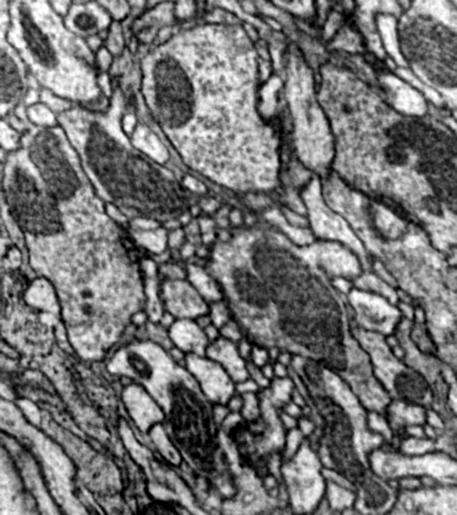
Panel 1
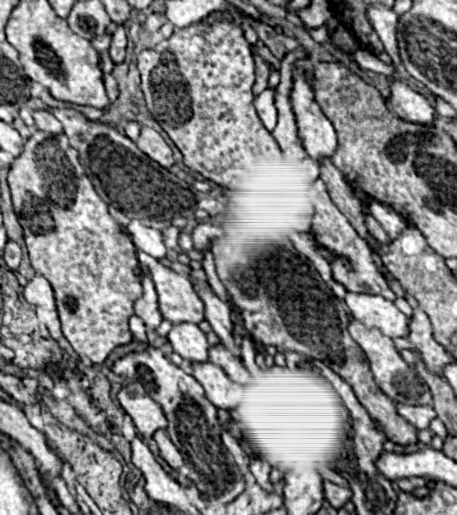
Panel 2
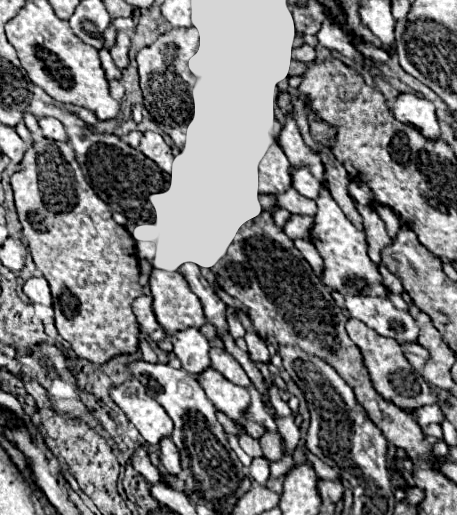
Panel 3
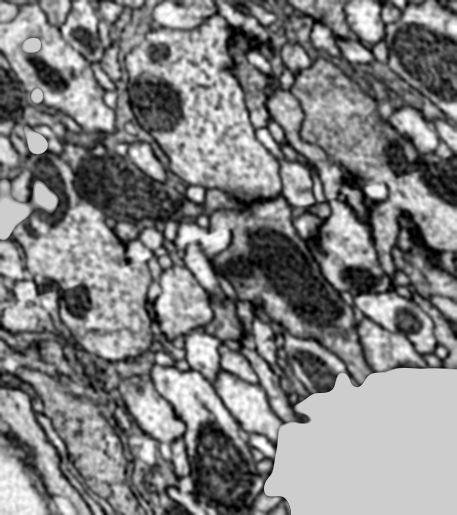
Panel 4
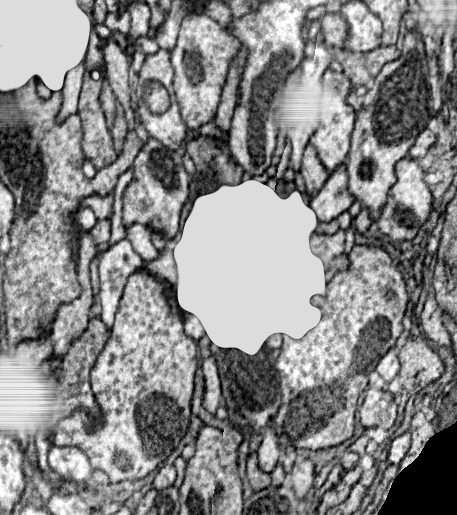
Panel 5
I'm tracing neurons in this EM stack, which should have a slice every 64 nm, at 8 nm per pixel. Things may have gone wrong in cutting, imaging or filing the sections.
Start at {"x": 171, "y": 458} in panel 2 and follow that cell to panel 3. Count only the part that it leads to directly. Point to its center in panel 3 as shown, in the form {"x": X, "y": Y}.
{"x": 171, "y": 459}

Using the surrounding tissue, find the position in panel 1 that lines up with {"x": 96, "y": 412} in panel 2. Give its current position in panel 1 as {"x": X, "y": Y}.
{"x": 96, "y": 412}

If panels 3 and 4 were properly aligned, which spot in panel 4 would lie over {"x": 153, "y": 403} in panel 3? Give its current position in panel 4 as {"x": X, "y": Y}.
{"x": 163, "y": 399}

